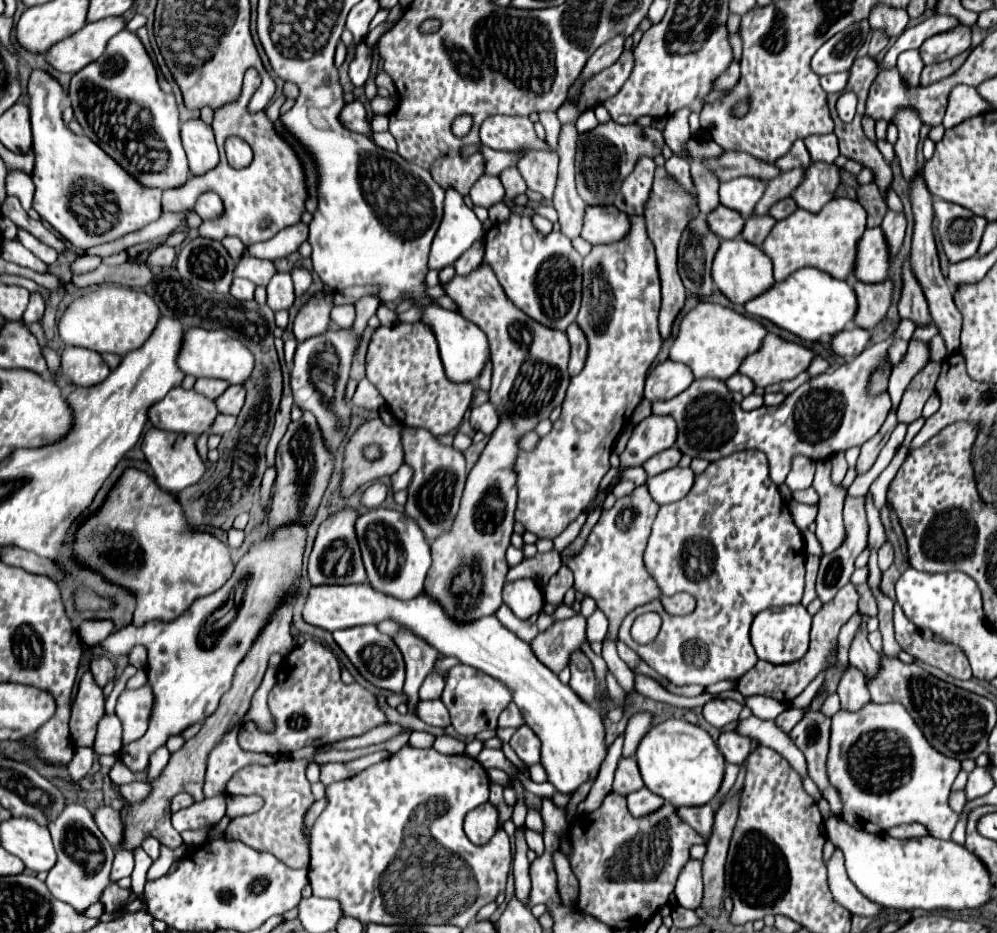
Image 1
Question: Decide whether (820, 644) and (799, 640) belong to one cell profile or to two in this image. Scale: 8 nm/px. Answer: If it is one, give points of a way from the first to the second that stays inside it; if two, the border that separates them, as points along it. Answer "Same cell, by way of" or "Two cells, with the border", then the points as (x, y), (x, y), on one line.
Two cells, with the border (759, 660), (776, 665), (792, 664), (801, 660), (809, 649), (812, 617)

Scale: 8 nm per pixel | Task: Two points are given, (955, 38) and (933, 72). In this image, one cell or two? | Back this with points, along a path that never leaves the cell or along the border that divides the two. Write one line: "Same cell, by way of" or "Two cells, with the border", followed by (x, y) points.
Two cells, with the border (926, 65), (950, 60), (971, 47)

